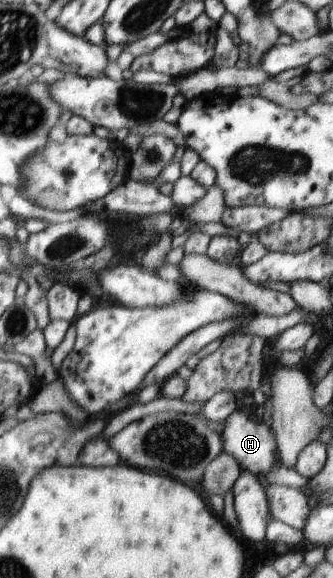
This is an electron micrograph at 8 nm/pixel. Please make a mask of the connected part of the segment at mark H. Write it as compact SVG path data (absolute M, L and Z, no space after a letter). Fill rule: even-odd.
M233 410L233 413L225 419L222 433L224 434L225 453L235 459L240 472L251 471L253 475L257 475L261 479L276 464L275 451L278 449L276 436L265 423L257 423L257 421L251 419L251 415L246 416L239 410Z

